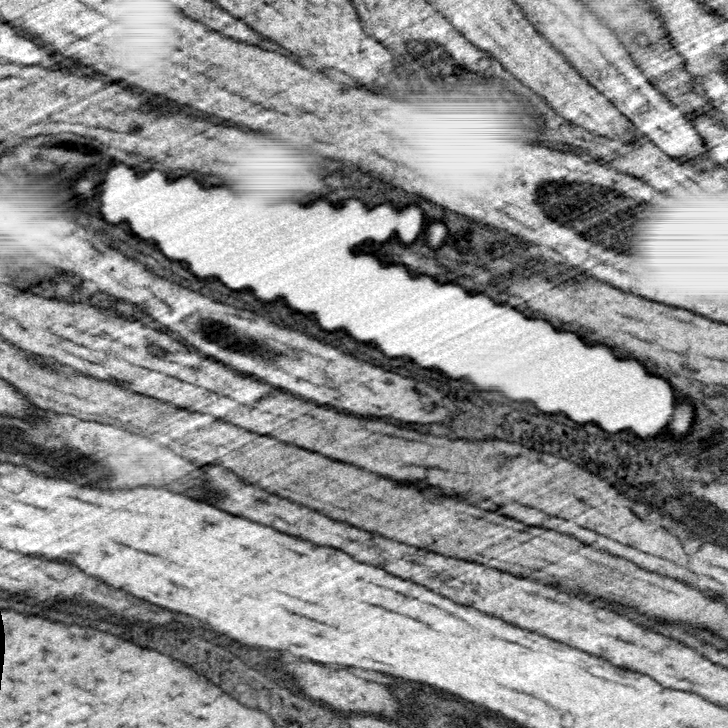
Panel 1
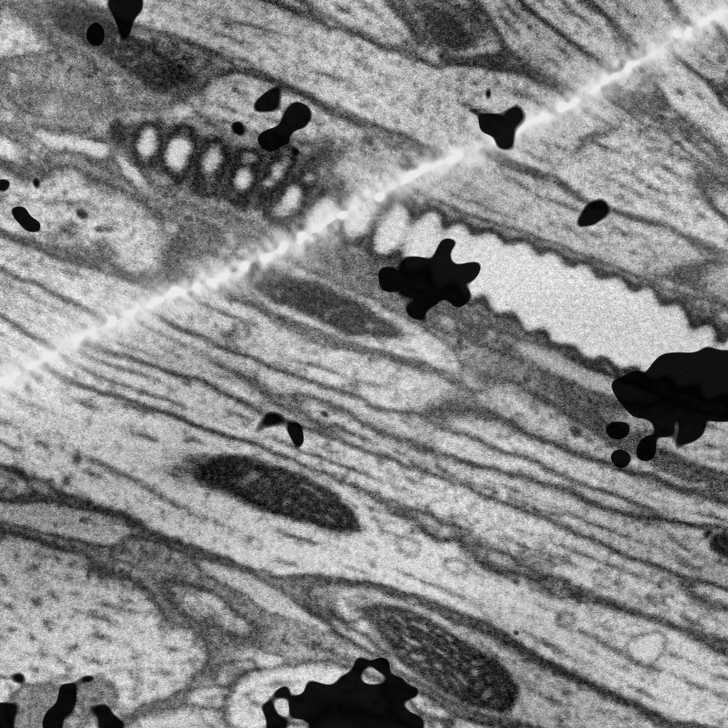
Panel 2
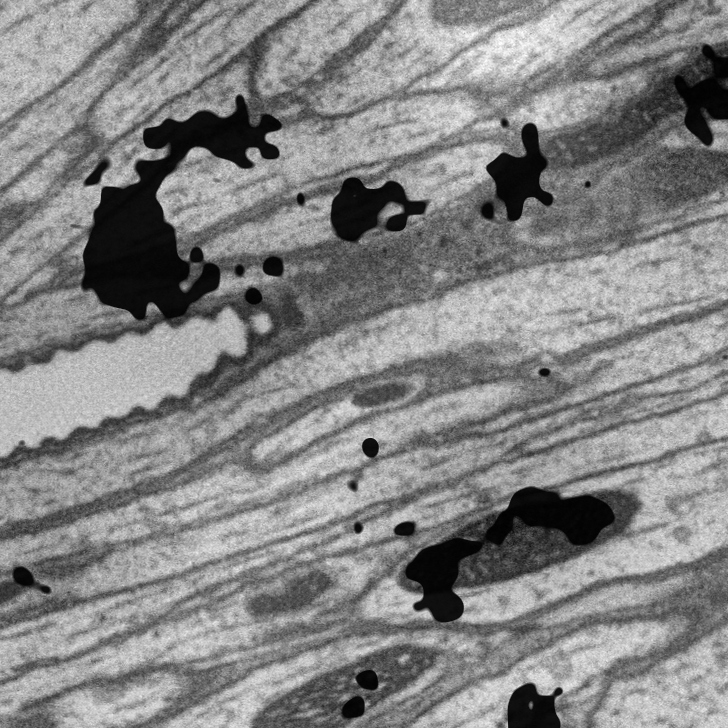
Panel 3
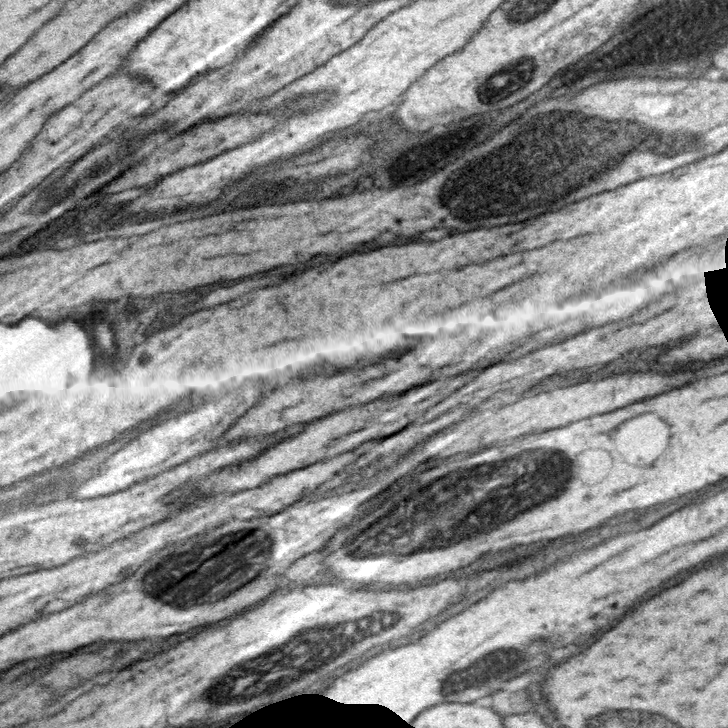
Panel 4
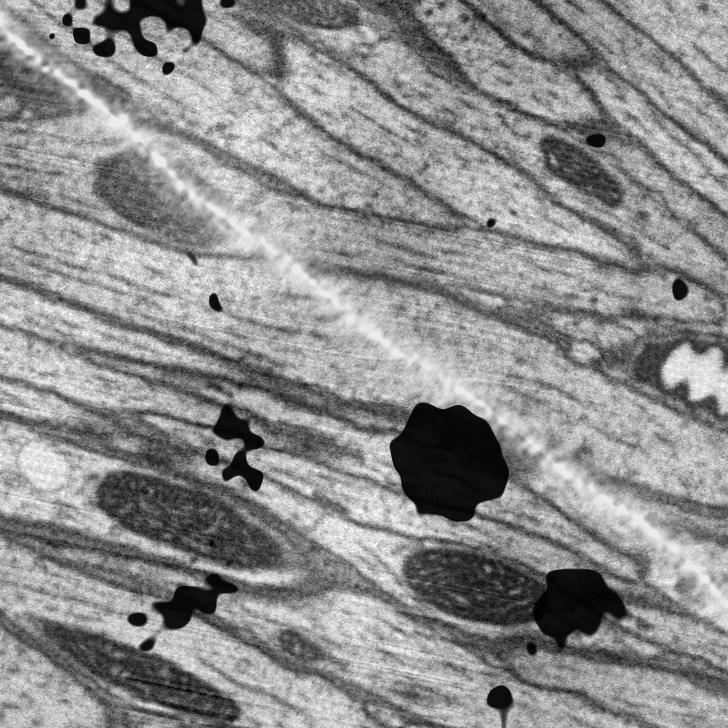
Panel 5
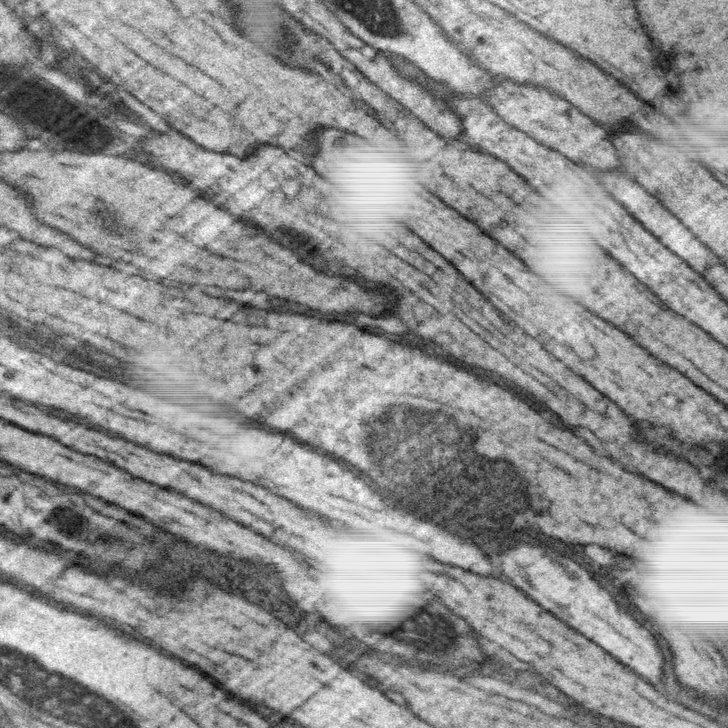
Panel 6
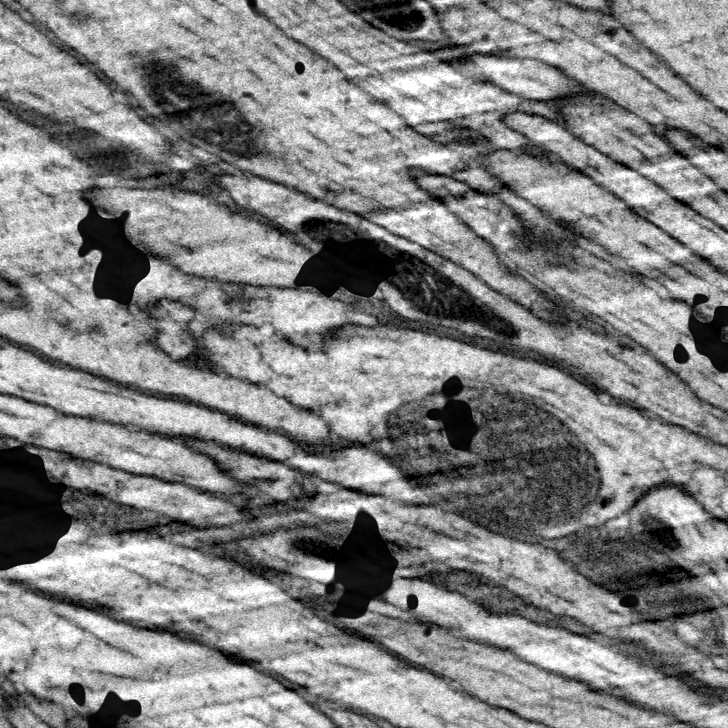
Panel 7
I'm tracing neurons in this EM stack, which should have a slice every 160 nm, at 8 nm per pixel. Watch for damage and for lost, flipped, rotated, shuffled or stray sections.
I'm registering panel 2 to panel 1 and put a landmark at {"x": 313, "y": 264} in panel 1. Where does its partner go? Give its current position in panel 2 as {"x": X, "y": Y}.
{"x": 281, "y": 191}

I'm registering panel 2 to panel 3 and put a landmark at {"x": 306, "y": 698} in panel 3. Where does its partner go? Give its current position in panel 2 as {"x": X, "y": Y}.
{"x": 446, "y": 651}

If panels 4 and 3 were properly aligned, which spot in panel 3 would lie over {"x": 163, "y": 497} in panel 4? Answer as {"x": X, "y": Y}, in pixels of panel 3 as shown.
{"x": 247, "y": 524}

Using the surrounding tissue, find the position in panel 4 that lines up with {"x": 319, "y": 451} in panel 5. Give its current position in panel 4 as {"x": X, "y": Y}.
{"x": 364, "y": 429}

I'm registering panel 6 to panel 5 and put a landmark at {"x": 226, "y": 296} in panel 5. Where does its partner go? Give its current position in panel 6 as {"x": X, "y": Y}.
{"x": 179, "y": 325}

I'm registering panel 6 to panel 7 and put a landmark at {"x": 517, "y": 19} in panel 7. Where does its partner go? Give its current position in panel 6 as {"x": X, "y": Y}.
{"x": 507, "y": 41}

